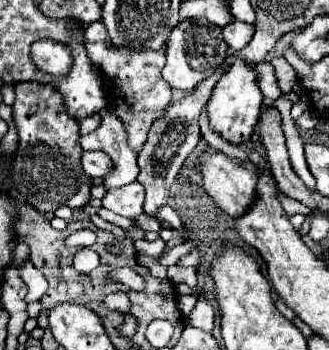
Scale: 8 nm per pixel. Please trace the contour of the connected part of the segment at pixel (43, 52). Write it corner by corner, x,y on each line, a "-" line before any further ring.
36,40
30,48
32,62
36,68
50,76
66,76
72,68
72,50
68,44
58,44
56,40

